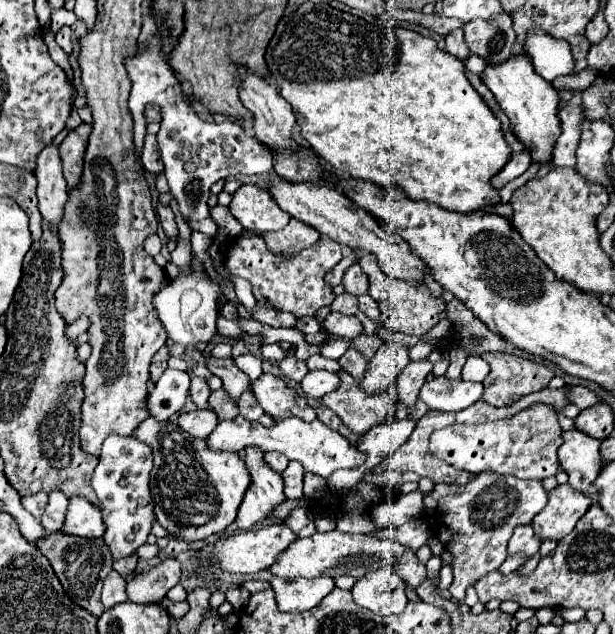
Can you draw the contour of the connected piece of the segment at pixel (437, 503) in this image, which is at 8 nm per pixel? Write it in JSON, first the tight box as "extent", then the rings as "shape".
{"extent":[422,473,548,601],"shape":[[[480,473],[468,485],[436,485],[430,495],[424,497],[422,519],[430,525],[436,539],[454,555],[452,571],[454,581],[450,593],[462,601],[468,585],[474,585],[484,573],[498,569],[508,557],[508,539],[518,525],[528,525],[536,513],[546,507],[548,493],[542,481],[526,481],[512,475]]]}

